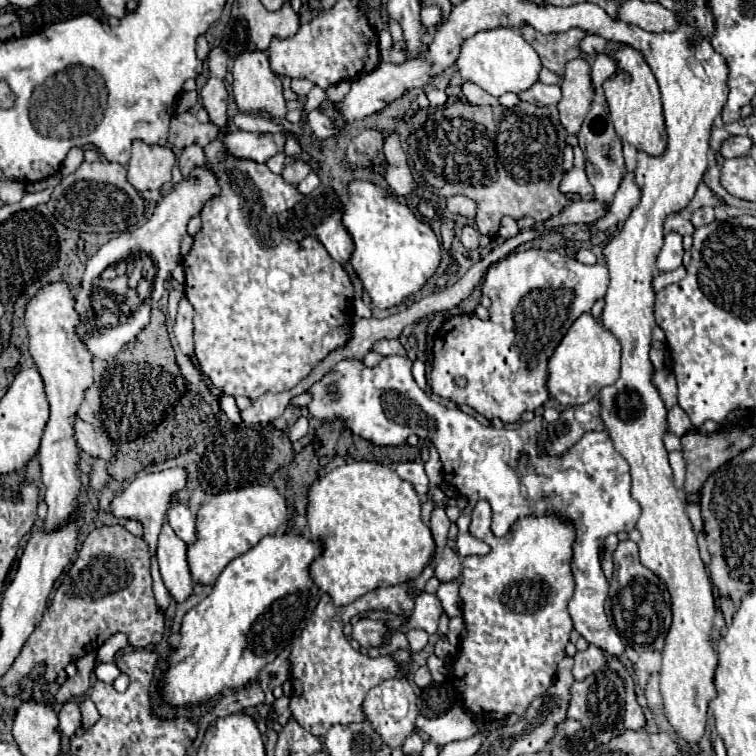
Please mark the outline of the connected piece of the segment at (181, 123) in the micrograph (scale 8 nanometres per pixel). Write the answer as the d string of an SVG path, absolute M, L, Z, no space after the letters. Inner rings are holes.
M177 113L171 119L169 143L177 149L183 149L193 143L199 147L207 147L209 143L213 143L221 135L223 135L223 129L199 123L193 113Z

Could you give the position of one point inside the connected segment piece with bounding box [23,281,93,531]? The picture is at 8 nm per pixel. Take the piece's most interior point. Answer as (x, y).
(63, 361)

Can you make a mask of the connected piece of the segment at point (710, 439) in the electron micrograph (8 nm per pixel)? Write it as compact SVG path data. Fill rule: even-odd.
M749 419L739 423L739 427L735 427L735 431L717 431L713 435L699 435L697 431L689 431L687 435L683 435L681 445L683 445L685 461L687 461L687 481L685 481L687 501L691 501L691 499L699 501L699 491L701 491L703 483L707 481L707 477L711 475L711 471L715 471L719 465L723 465L727 459L731 459L731 455L737 455L739 451L747 449L753 441L755 441L755 429Z

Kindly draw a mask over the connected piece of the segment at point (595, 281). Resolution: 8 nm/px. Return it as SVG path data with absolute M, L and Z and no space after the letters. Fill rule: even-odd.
M527 249L509 253L499 263L493 263L483 281L483 295L491 299L489 321L481 321L475 315L455 315L443 323L435 335L433 345L433 369L431 389L433 393L451 399L453 403L469 405L487 419L501 419L503 423L515 423L523 413L535 411L549 399L547 389L547 363L561 343L573 321L591 311L593 303L607 291L607 267L605 265L583 265L559 251ZM455 375L467 379L467 387L459 389L453 383Z

